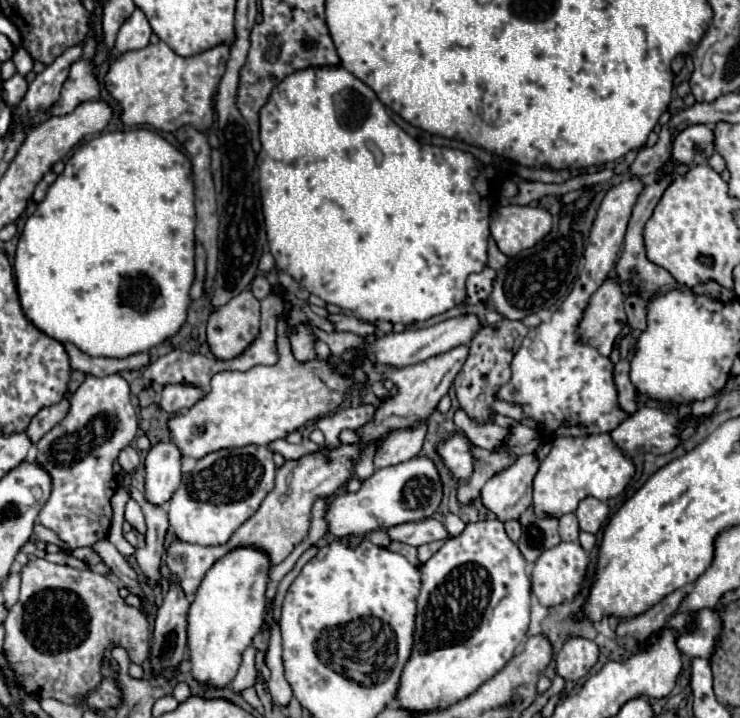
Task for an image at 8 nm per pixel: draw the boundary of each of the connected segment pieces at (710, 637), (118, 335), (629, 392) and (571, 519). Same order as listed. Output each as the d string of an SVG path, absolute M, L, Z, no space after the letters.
M700 610L696 630L690 630L688 634L682 634L678 638L678 648L684 656L690 658L710 658L714 652L714 642L720 632L720 618L716 610Z
M146 128L124 130L124 132L108 132L100 134L86 144L82 144L72 158L66 162L64 172L56 178L56 182L48 188L46 198L38 204L36 212L26 220L26 226L20 234L16 258L14 258L14 274L16 274L16 288L20 296L20 304L28 320L40 328L46 336L64 342L76 344L88 356L112 356L124 358L136 352L148 352L150 348L166 342L172 338L188 316L190 306L190 288L195 278L195 228L196 214L194 214L194 184L190 180L190 162L188 158L170 146L164 138L154 134Z
M624 358L616 364L614 368L614 382L616 382L616 388L618 388L618 402L620 402L620 408L626 410L626 412L636 412L636 386L630 382L630 376L628 376L628 364L630 358Z
M564 514L560 518L560 538L562 542L578 542L578 520L576 514Z

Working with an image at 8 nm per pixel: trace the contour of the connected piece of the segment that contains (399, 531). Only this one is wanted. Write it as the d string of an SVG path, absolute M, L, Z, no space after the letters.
M426 518L420 522L406 522L400 526L392 526L388 530L388 536L390 536L390 540L398 540L398 542L404 542L410 546L422 546L432 540L446 538L448 532L446 532L444 524L440 524L438 520Z

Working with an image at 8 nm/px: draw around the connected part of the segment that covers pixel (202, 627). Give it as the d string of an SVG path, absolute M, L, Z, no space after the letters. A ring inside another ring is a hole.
M236 548L206 572L188 612L190 672L200 686L226 688L234 680L242 652L262 626L268 570L268 558L262 552Z

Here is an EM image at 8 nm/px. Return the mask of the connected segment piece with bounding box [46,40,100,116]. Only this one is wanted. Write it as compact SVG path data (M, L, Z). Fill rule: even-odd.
M88 40L84 44L84 54L78 62L70 66L70 76L62 86L62 94L58 102L46 112L46 116L66 116L74 112L76 106L88 100L96 100L100 96L100 84L92 74L92 56L96 52L96 40Z

